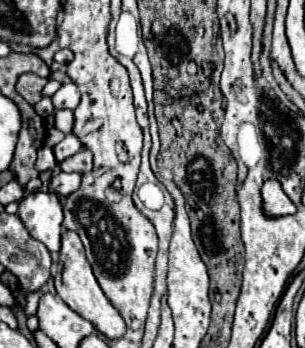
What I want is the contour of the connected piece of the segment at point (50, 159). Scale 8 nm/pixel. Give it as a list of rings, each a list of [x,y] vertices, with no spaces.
[[[46,145],[40,147],[37,151],[37,160],[35,167],[39,172],[52,170],[57,165],[53,149]]]

